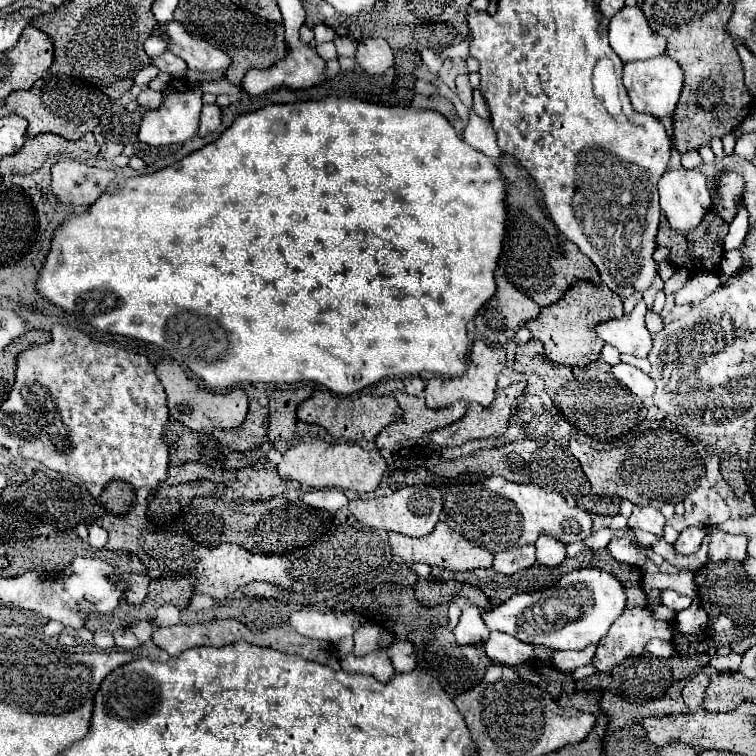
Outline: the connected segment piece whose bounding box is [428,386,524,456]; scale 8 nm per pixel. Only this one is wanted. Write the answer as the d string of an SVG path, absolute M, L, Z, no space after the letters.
M500 386L498 388L498 396L494 398L494 402L490 404L490 408L482 408L482 406L468 406L466 416L478 416L474 420L458 420L442 430L432 432L428 438L430 442L434 442L436 446L462 446L462 454L466 452L472 454L472 450L468 448L470 444L480 442L478 446L504 446L504 436L508 436L508 418L512 418L512 402L516 402L516 394L520 394L520 390L524 390L524 386Z

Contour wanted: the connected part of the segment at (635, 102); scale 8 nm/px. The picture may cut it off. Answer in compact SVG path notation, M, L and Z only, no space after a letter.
M666 54L650 58L650 60L642 60L642 62L626 62L622 72L622 82L624 82L624 88L628 90L632 106L638 112L646 112L656 118L672 116L678 96L682 92L682 80L684 76L680 66L674 60L670 60Z

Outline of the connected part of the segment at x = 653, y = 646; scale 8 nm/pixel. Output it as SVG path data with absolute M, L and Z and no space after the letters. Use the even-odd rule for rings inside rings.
M652 640L648 646L646 646L646 650L656 657L660 658L670 658L674 655L675 649L670 646L670 642L666 642L666 640Z

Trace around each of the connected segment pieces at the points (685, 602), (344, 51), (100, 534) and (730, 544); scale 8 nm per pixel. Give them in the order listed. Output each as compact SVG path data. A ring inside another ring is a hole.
M662 590L662 604L668 606L670 610L674 610L674 612L680 612L680 610L688 608L692 604L692 600L688 596L674 592L674 590Z
M337 36L334 40L334 44L336 46L337 55L339 57L352 56L352 52L354 52L354 46L350 44L348 36Z
M90 524L90 526L88 526L88 532L90 532L88 544L90 544L92 548L104 548L104 546L106 546L108 534L106 534L104 528L100 528L98 524Z
M710 530L710 550L708 550L708 560L718 562L718 560L738 560L742 562L748 552L748 538L744 536L732 536L724 534L718 530Z

